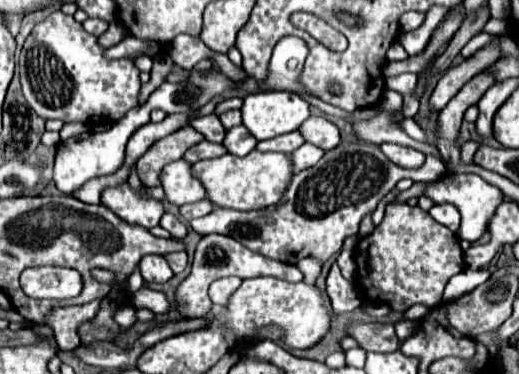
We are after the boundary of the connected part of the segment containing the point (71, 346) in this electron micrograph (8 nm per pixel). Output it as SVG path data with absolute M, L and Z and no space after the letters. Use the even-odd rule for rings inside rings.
M92 300L84 306L68 306L68 308L56 308L46 320L46 326L50 326L56 334L56 340L60 342L62 350L76 350L80 346L78 338L78 326L92 320L100 310L102 300Z

